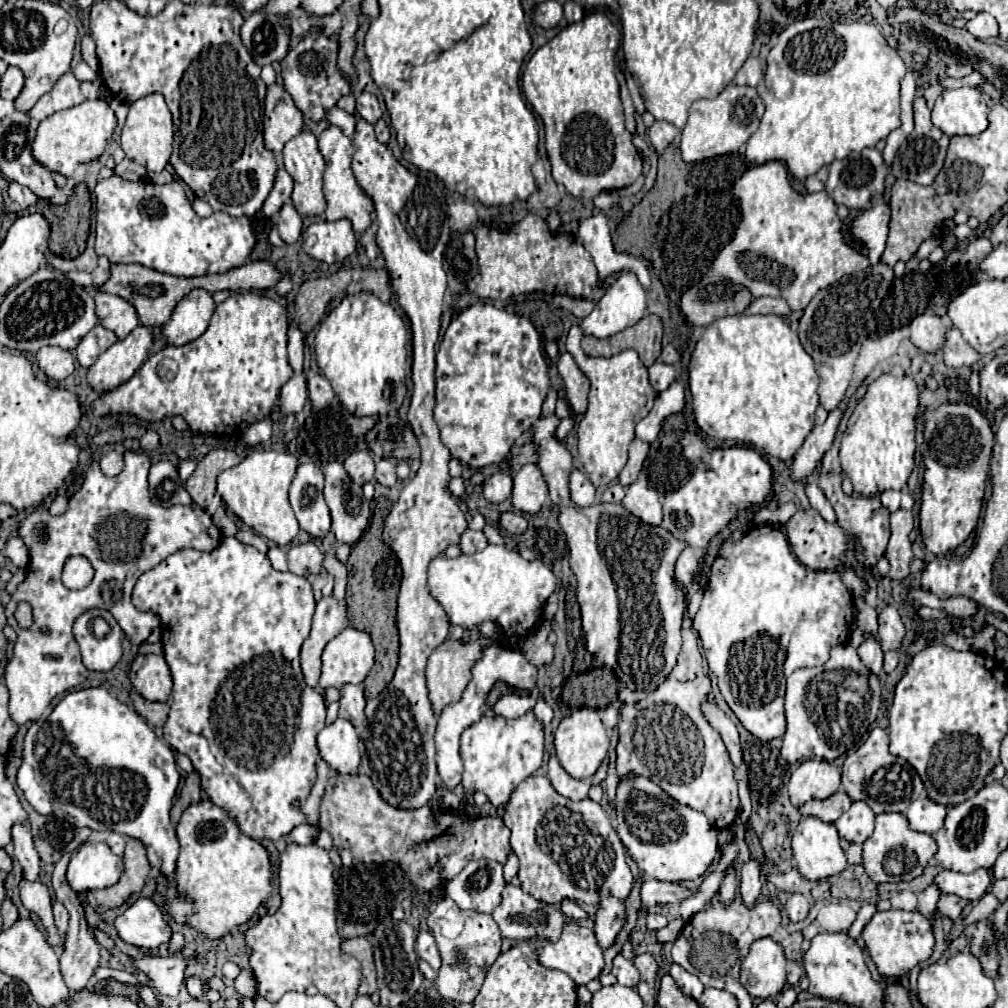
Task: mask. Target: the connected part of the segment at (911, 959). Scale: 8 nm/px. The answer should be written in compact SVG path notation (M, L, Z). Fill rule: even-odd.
M887 910L875 912L869 924L861 932L863 946L867 948L871 960L875 962L881 976L899 978L907 974L913 966L925 962L935 946L933 928L925 916L919 912L905 912L905 910Z

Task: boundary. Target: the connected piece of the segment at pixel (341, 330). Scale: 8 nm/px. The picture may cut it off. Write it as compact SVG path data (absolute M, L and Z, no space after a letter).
M371 292L345 296L321 322L315 358L343 408L355 416L385 416L399 410L407 394L405 360L407 328L395 308Z

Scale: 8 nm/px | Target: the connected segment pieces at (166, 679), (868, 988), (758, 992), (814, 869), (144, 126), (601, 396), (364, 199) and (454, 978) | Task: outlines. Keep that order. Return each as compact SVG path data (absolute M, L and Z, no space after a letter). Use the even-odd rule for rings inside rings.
M139 654L129 666L129 680L145 700L167 702L171 696L171 672L163 656Z
M821 932L817 934L805 956L805 974L809 978L809 992L829 1000L883 1000L887 994L887 984L871 978L865 964L865 952L847 932Z
M759 938L741 964L741 982L753 998L775 998L787 982L785 964L783 946L771 938Z
M805 816L797 824L793 834L793 854L799 872L807 880L821 880L847 868L835 824L827 824L817 816Z
M159 92L145 96L129 106L127 122L121 132L121 148L125 150L129 160L143 164L147 170L151 172L165 170L173 150L173 122L171 122L171 112L165 104L165 98Z
M573 326L567 336L567 352L591 382L589 404L577 426L579 460L595 486L607 486L623 470L623 464L627 462L627 446L635 438L635 424L653 408L655 390L651 388L647 368L641 364L635 350L625 350L609 358L591 358L581 350L581 338L581 328Z
M329 126L323 130L323 134L319 136L319 150L325 158L325 172L323 172L323 194L327 200L327 210L325 216L327 220L341 220L347 218L353 224L353 230L357 234L363 234L367 230L367 226L373 222L373 204L371 198L359 188L353 172L351 172L351 160L353 160L353 142L351 138L347 138L337 126Z
M443 898L437 904L437 908L427 918L427 926L433 932L439 946L439 954L441 954L441 968L435 980L439 994L455 1002L473 1002L483 984L483 972L491 968L491 964L497 960L501 952L499 926L491 918L491 914L459 910L459 906L451 898ZM459 954L463 958L461 962L459 962ZM461 970L465 974L463 978L461 978Z

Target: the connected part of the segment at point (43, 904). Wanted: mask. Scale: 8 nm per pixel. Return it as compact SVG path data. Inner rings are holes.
M21 878L21 884L19 884L19 894L21 894L21 902L27 910L33 910L45 930L47 930L47 942L51 946L61 946L61 938L57 934L57 928L53 924L53 912L51 912L51 896L49 896L49 888L47 884L43 882L43 878L37 878L37 880L27 880L27 878Z

